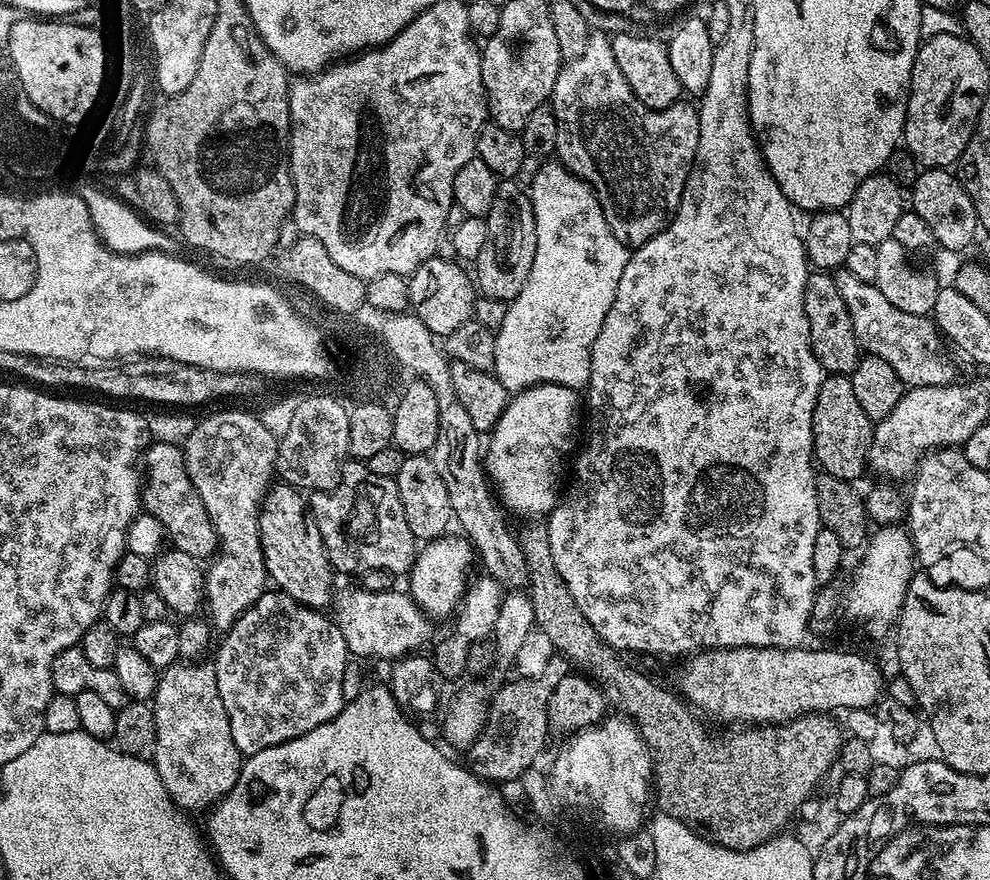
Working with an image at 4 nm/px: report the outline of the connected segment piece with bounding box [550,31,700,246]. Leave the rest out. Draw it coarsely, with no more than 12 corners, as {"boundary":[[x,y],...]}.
{"boundary":[[589,35],[550,97],[555,155],[614,238],[678,210],[699,111],[642,106]]}

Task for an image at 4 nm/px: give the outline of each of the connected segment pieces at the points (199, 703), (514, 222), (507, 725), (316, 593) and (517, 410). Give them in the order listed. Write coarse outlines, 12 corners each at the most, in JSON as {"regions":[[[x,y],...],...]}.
{"regions":[[[215,667],[163,669],[150,759],[172,801],[203,813],[242,763]],[[501,179],[474,262],[481,297],[511,302],[534,264],[531,195]],[[566,661],[491,693],[466,767],[504,786],[537,763]],[[303,491],[260,507],[268,579],[308,608],[333,603],[334,569]],[[582,396],[509,399],[482,456],[509,513],[544,518],[581,427]]]}

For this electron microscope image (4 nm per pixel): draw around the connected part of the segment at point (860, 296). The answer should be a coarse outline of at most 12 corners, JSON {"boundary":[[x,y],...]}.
{"boundary":[[835,269],[856,341],[908,388],[944,387],[956,368],[928,316]]}

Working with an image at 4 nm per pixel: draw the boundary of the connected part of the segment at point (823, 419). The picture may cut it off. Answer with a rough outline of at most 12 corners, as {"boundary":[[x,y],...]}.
{"boundary":[[825,375],[812,423],[815,463],[859,481],[874,422],[851,379]]}

